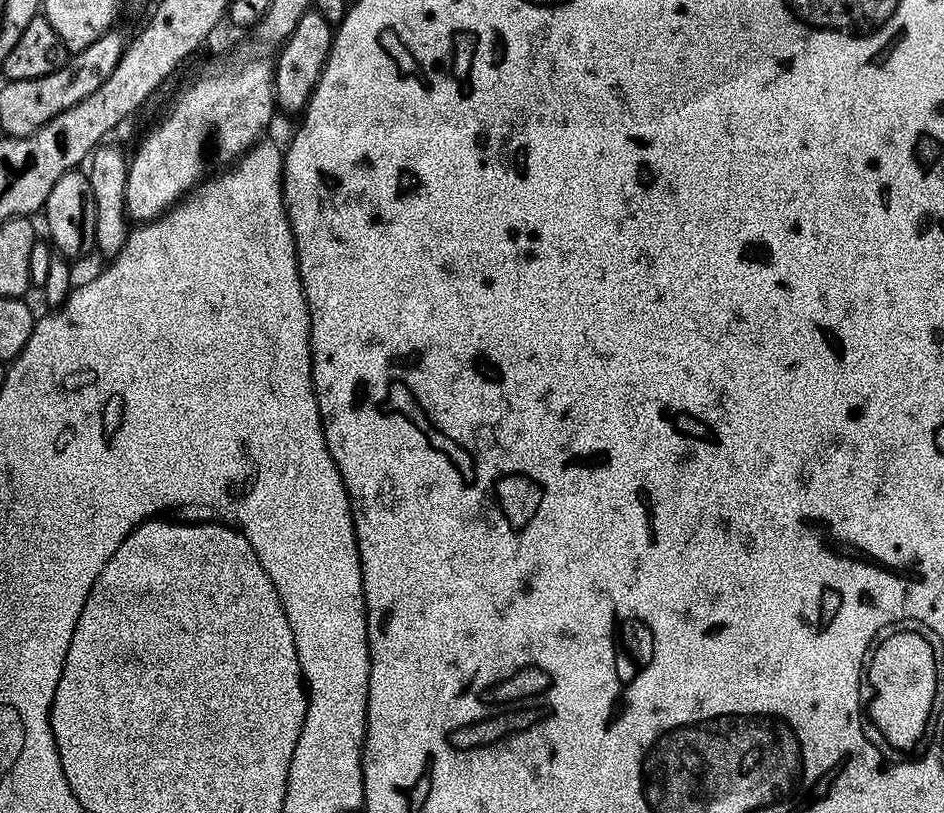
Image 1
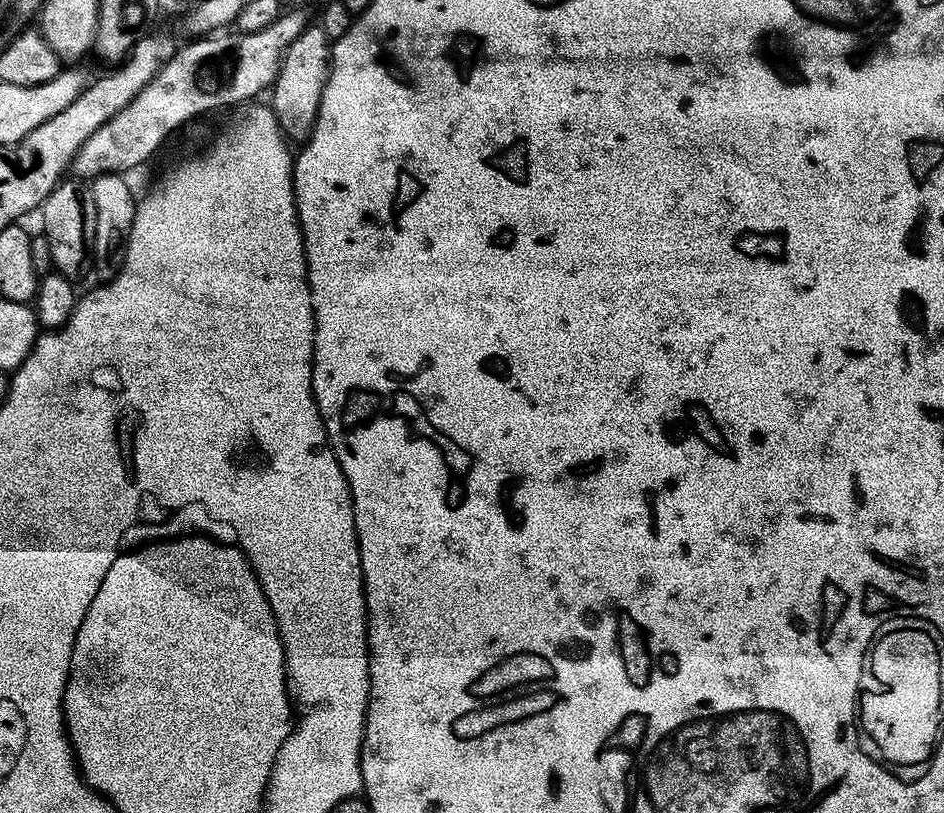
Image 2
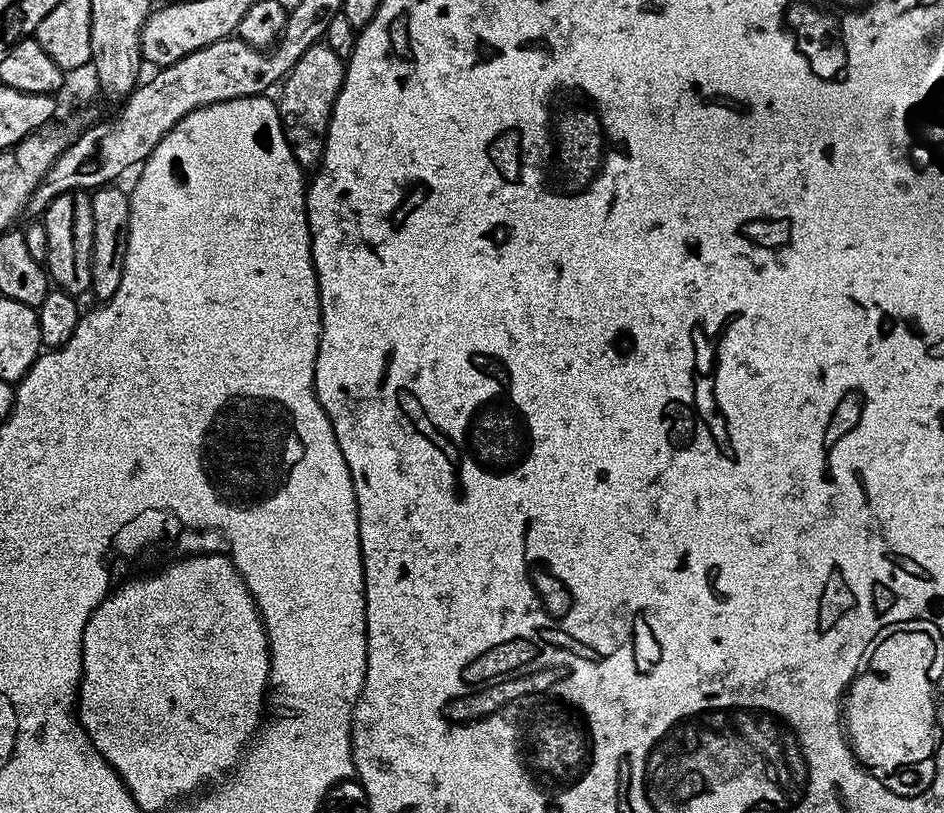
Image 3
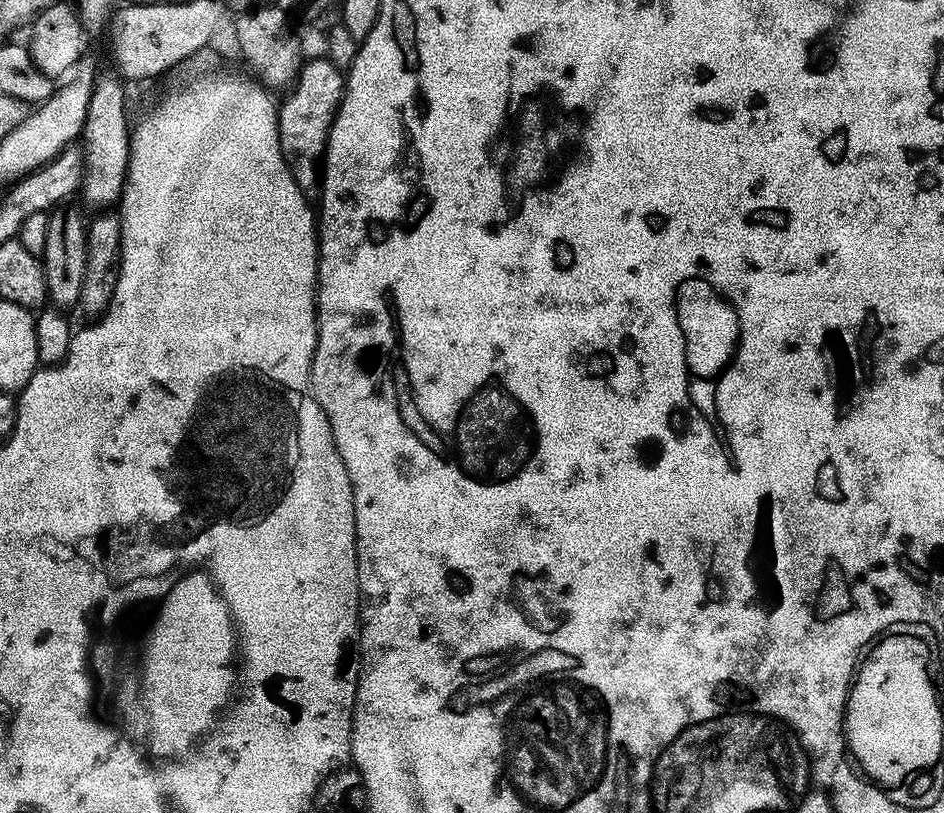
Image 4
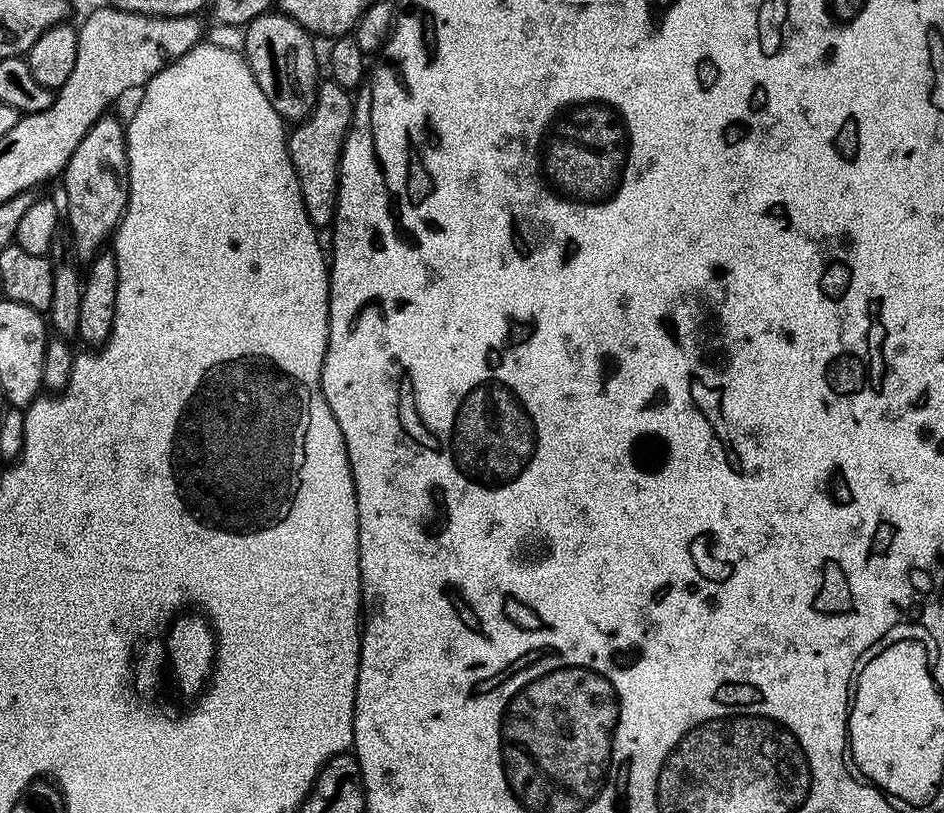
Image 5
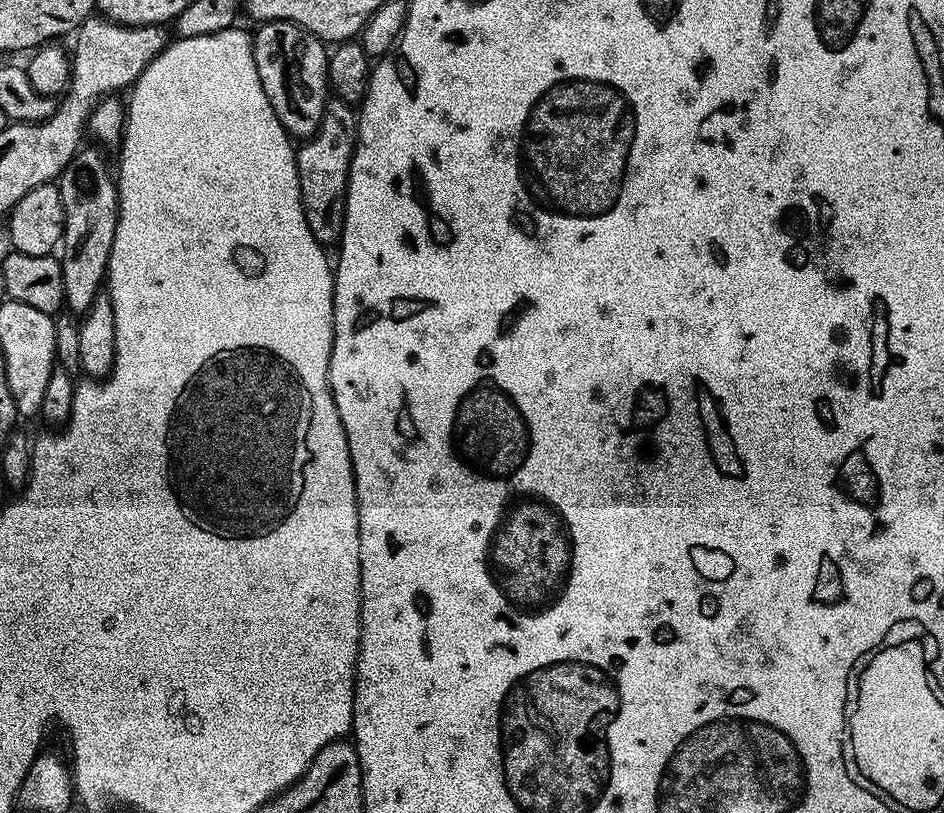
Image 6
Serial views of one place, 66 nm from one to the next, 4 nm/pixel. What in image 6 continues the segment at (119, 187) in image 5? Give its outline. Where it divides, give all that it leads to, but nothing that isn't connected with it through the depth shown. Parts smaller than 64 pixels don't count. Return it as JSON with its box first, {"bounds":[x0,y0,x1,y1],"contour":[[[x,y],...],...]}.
{"bounds":[58,147,120,314],"contour":[[[81,147],[58,177],[64,211],[64,238],[58,259],[62,266],[64,302],[72,314],[90,310],[94,298],[98,298],[105,285],[110,250],[114,246],[116,223],[120,217],[120,194],[113,169],[112,172],[108,169],[105,153],[99,147],[91,147]]]}

